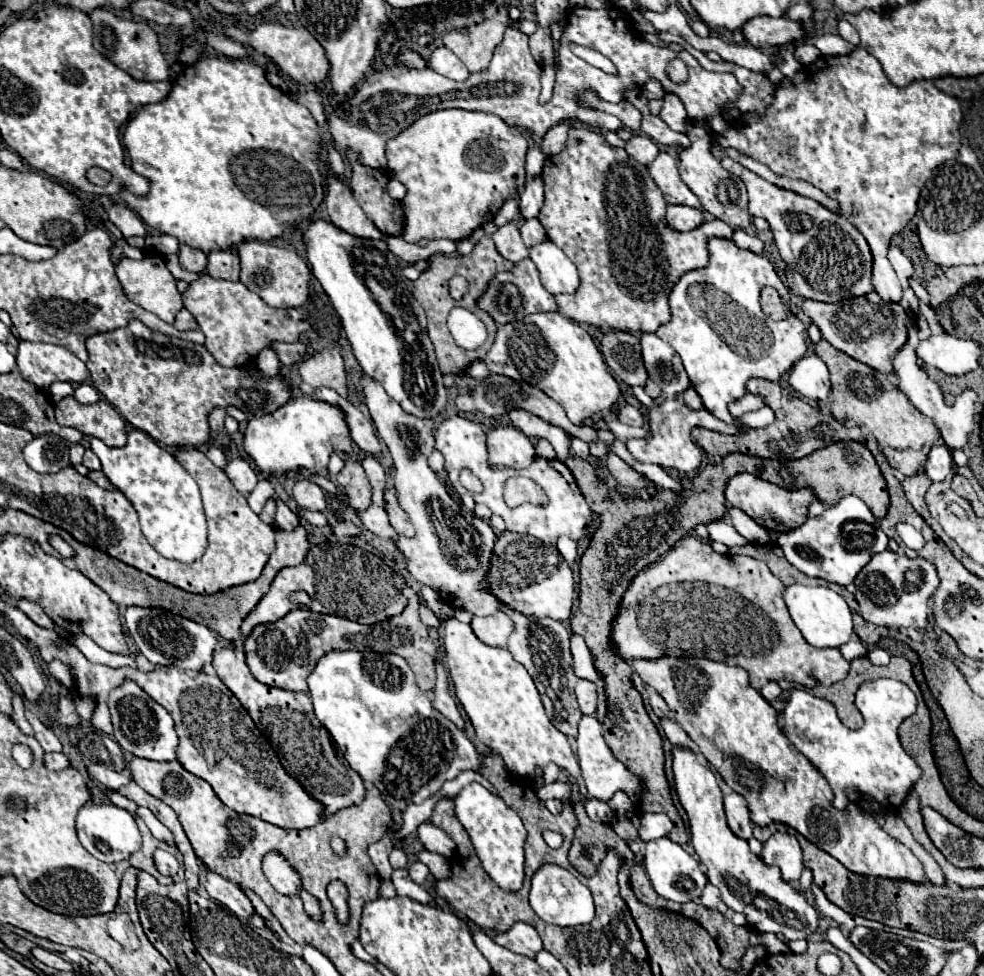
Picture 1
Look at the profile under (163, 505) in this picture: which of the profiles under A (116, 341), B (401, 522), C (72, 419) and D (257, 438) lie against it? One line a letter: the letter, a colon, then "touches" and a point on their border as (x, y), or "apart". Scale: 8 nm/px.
A: touches (151, 436)
B: apart
C: touches (112, 446)
D: apart

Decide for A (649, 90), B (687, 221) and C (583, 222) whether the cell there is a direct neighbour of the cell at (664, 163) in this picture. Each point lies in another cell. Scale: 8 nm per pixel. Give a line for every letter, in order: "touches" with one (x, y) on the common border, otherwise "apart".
A: apart
B: touches (685, 205)
C: touches (656, 185)

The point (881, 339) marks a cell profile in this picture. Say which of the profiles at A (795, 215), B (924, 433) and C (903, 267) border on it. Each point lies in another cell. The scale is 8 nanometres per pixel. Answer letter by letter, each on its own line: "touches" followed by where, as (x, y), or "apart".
A: touches (825, 302)
B: touches (855, 358)
C: apart

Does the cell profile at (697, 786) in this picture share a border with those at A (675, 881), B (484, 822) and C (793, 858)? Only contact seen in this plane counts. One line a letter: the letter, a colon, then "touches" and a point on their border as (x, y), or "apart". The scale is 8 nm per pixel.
A: touches (701, 866)
B: apart
C: touches (777, 869)

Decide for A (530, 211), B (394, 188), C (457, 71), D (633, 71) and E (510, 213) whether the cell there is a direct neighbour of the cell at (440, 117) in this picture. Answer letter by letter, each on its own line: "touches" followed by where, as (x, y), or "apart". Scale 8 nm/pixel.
A: touches (520, 188)
B: touches (402, 184)
C: apart
D: touches (444, 109)
E: touches (501, 206)

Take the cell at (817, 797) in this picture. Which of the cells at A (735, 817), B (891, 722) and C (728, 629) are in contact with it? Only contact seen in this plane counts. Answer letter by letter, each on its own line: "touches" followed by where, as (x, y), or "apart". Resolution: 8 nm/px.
A: touches (746, 804)
B: touches (815, 767)
C: touches (704, 658)

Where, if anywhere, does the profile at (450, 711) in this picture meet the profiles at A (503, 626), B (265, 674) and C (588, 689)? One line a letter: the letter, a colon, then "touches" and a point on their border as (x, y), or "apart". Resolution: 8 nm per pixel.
A: apart
B: touches (435, 675)
C: apart

